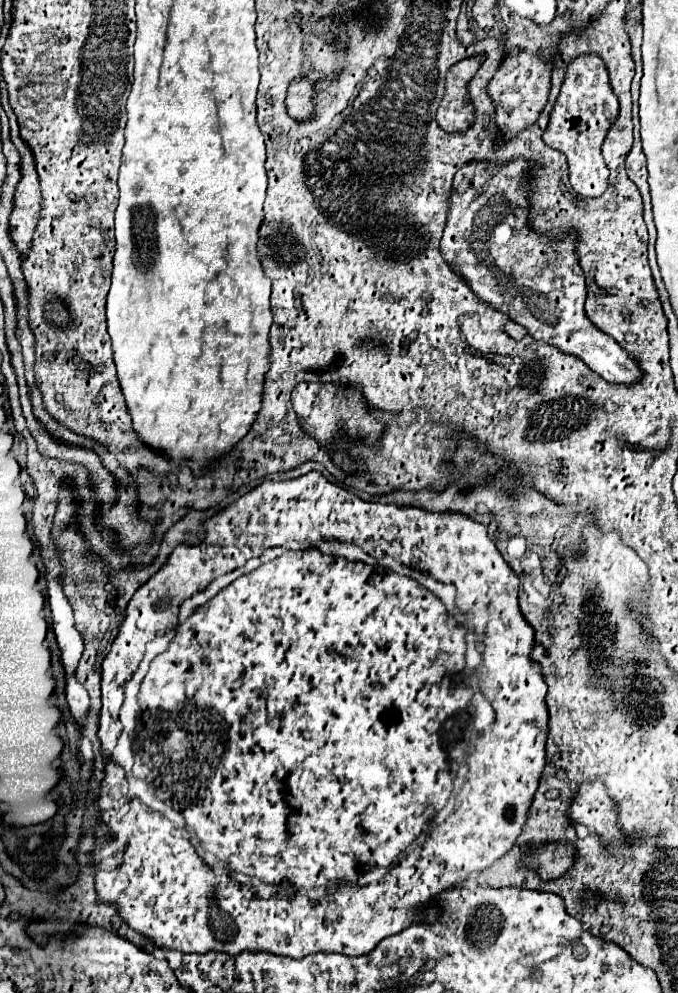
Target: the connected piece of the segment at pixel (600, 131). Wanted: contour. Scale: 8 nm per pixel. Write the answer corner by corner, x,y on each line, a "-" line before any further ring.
584,54
568,66
568,74
556,106
550,114
550,124
544,130
544,142
568,156
570,184
584,198
600,198
606,192
610,170
600,154
600,144
610,128
610,122
618,116
618,100
612,94
608,72
596,54

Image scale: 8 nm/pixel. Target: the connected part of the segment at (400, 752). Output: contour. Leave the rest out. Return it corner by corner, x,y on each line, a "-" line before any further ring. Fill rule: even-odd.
308,472
308,474
304,474
304,476
298,476
298,478
292,478
292,480
278,480
278,482
272,482
272,480
264,480
264,482
262,482
262,484
258,484
258,486
256,486
256,488
252,488
252,490
250,490
250,492
246,492
246,494
244,494
244,496
242,496
242,498
238,498
238,500
236,500
236,502
232,502
232,504
230,504
230,506
226,506
226,508
224,508
224,510
220,510
220,512
218,512
218,514
214,514
214,516
212,516
212,518
206,518
206,520
204,520
204,522
202,522
202,528
204,528
204,530
206,530
206,532
204,532
204,540
202,540
202,542
198,542
198,544
186,544
186,542
182,542
182,544
178,544
178,546
176,546
176,548
174,548
174,550
172,550
172,554
170,554
170,556
168,556
168,560
166,560
166,562
164,562
164,564
162,564
162,568
160,568
160,570
158,570
158,572
156,572
156,574
154,574
154,576
152,576
152,578
150,578
150,580
148,580
148,582
144,582
144,584
142,584
142,586
140,586
140,588
138,588
138,592
136,592
136,594
134,594
134,596
132,596
132,600
130,600
130,602
128,602
128,606
126,606
126,612
124,612
124,620
122,620
122,622
120,622
120,628
118,628
118,636
116,636
116,640
114,640
114,642
112,642
112,650
110,650
110,654
108,654
108,656
106,656
106,658
104,658
104,662
102,662
102,708
100,708
100,728
98,728
98,738
100,738
100,742
102,742
102,750
104,750
104,756
110,756
110,750
112,750
112,748
114,748
114,744
116,744
116,740
118,740
118,743
117,743
117,745
116,745
116,747
115,747
115,748
114,748
114,750
113,750
113,752
112,752
112,754
111,754
111,757
110,757
110,759
111,759
111,760
112,760
112,761
114,761
114,762
115,762
115,763
118,763
118,764
119,764
119,765
120,765
120,766
122,766
122,767
123,767
123,768
124,768
124,770
125,770
125,772
124,772
124,770
122,770
122,768
120,768
120,766
118,766
118,764
110,764
110,762
108,762
108,768
106,768
106,776
104,776
104,780
102,780
102,784
100,784
100,796
98,796
98,798
96,798
96,808
98,808
98,816
96,816
96,820
98,820
98,824
96,824
96,844
94,844
94,852
92,852
92,862
94,862
94,888
96,888
96,900
98,900
98,902
100,902
100,904
108,904
108,906
112,906
112,908
114,908
114,910
116,910
116,912
118,912
118,916
120,916
120,918
122,918
122,920
124,920
124,922
126,922
126,924
128,924
128,926
134,926
134,930
136,930
136,932
140,932
140,934
142,934
142,936
146,936
146,938
150,938
150,940
152,940
152,942
154,942
154,944
156,944
156,946
158,946
158,948
164,948
164,950
178,950
178,952
210,952
210,950
214,950
214,952
224,952
224,954
228,954
228,956
238,956
238,954
240,954
240,952
272,952
272,954
284,954
284,956
294,956
294,958
302,958
302,956
306,956
306,954
314,954
314,952
336,952
336,954
346,954
346,956
362,956
362,954
366,954
366,952
370,952
370,950
372,950
372,948
374,948
374,946
376,946
376,944
378,944
378,942
380,942
380,940
382,940
382,938
386,938
386,936
392,936
392,934
398,934
398,932
402,932
402,930
406,930
406,928
408,928
408,926
412,926
412,924
414,924
414,922
436,922
436,920
438,920
438,918
440,918
440,916
442,916
442,906
436,906
436,898
438,898
438,896
440,896
440,894
442,894
442,892
448,892
448,890
452,890
452,888
456,888
456,886
458,886
458,884
462,884
462,882
466,882
466,880
468,880
468,878
470,878
470,874
472,874
472,872
482,872
482,870
484,870
484,868
488,868
488,866
492,866
492,864
494,864
494,862
496,862
496,860
498,860
498,858
502,858
502,856
504,856
504,854
506,854
506,852
510,852
510,850
512,850
512,846
514,846
514,842
516,842
516,838
518,838
518,836
520,836
520,834
522,834
522,830
524,830
524,824
526,824
526,820
528,820
528,812
530,812
530,806
532,806
532,800
534,800
534,792
536,792
536,790
538,790
538,782
540,782
540,778
542,778
542,770
544,770
544,766
546,766
546,740
544,740
544,736
546,736
546,724
548,724
548,718
550,718
550,716
548,716
548,708
546,708
546,692
548,692
548,686
546,686
546,682
544,682
544,674
542,674
542,666
540,666
540,662
534,662
534,660
532,660
532,656
530,656
530,654
532,654
532,650
534,650
534,646
536,646
536,638
534,638
534,634
536,634
536,632
534,632
534,628
532,628
532,626
530,626
530,624
528,624
528,622
526,622
526,618
524,618
524,616
522,616
522,614
520,614
520,606
518,606
518,574
516,574
516,572
514,572
514,570
512,570
512,568
510,568
510,566
508,566
508,564
506,564
506,560
504,560
504,558
502,558
502,554
500,554
500,552
498,552
498,548
496,548
496,544
494,544
494,542
490,542
490,538
488,538
488,530
486,530
486,526
482,526
482,524
478,524
478,522
476,522
476,520
472,520
472,518
464,518
464,516
462,516
462,514
460,514
460,512
450,512
450,510
448,510
448,512
430,512
430,510
424,510
424,508
416,508
416,506
398,506
398,504
382,504
382,502
366,502
366,500
362,500
362,498
358,498
358,496
356,496
356,494
352,494
352,492
350,492
350,490
346,490
346,488
342,488
342,486
338,486
338,484
336,484
336,482
330,482
330,480
328,480
328,478
326,478
326,476
324,476
324,474
322,474
322,472
-
378,554
390,554
390,556
394,556
394,558
396,558
396,560
400,560
400,562
406,562
406,564
412,564
412,566
414,566
414,568
420,568
420,570
426,570
426,572
432,572
432,574
434,574
434,576
436,576
436,578
438,578
438,580
440,580
440,582
439,582
439,581
437,581
437,580
435,580
435,579
434,579
434,578
433,578
433,577
432,577
432,576
431,576
431,575
430,575
430,574
428,574
428,573
423,573
423,572
420,572
420,571
418,571
418,570
415,570
415,569
412,569
412,568
411,568
411,567
409,567
409,566
407,566
407,565
404,565
404,564
401,564
401,563
399,563
399,562
397,562
397,561
395,561
395,560
394,560
394,559
393,559
393,558
392,558
392,557
390,557
390,556
385,556
385,565
378,565
378,566
376,566
376,563
377,563
377,564
378,564
378,561
376,561
376,559
375,559
375,558
374,558
374,557
372,557
372,556
378,556
-
455,599
456,599
456,600
458,600
458,606
460,606
460,610
464,610
464,612
466,612
466,614
468,614
468,622
466,622
466,626
468,626
468,630
476,630
476,632
480,632
480,634
484,634
484,664
482,664
482,652
480,652
480,646
478,646
478,644
479,644
479,641
478,641
478,640
480,640
480,638
479,638
479,637
478,637
478,635
477,635
477,634
476,634
476,633
474,633
474,632
471,632
471,633
469,633
469,634
468,634
468,630
466,630
466,626
460,626
460,624
458,624
458,622
456,622
456,620
462,620
462,621
465,621
465,620
466,620
466,619
467,619
467,618
466,618
466,616
465,616
465,615
463,615
463,614
462,614
462,613
461,613
461,612
459,612
459,609
458,609
458,608
457,608
457,607
456,607
456,605
455,605
-
464,664
466,664
466,665
465,665
465,670
466,670
466,671
471,671
471,670
473,670
473,669
475,669
475,668
476,668
476,674
478,674
478,680
480,680
480,682
478,682
478,684
480,684
480,690
482,690
482,694
484,694
484,696
486,696
486,698
488,698
488,700
490,700
490,701
488,701
488,700
487,700
487,701
484,701
484,708
476,708
476,711
475,711
475,712
473,712
473,713
471,713
471,719
470,719
470,712
472,712
472,710
470,710
470,700
468,700
468,702
466,702
466,704
462,704
462,706
460,706
460,702
462,702
462,700
458,700
458,694
460,694
460,692
462,692
462,690
466,690
466,696
464,696
464,698
468,698
468,678
464,678
-
132,674
133,674
133,675
137,675
137,688
136,688
136,689
137,689
137,691
136,691
136,692
134,692
134,691
132,691
132,690
134,690
134,688
131,688
131,686
130,686
130,685
129,685
129,687
128,687
128,686
127,686
127,684
126,684
126,686
125,686
125,688
124,688
124,693
125,693
125,701
124,701
124,703
123,703
123,705
122,705
122,700
124,700
124,694
122,694
122,684
124,684
124,682
126,682
126,680
128,680
128,678
130,678
130,676
132,676
-
464,741
467,741
467,750
466,750
466,751
465,751
465,752
466,752
466,753
468,753
468,754
469,754
469,755
470,755
470,758
468,758
468,760
467,760
467,762
466,762
466,763
463,763
463,764
459,764
459,765
458,765
458,767
459,767
459,768
457,768
457,771
456,771
456,772
457,772
457,777
456,777
456,779
455,779
455,781
454,781
454,772
452,772
452,750
454,750
454,748
456,748
456,746
458,746
458,744
462,744
462,742
464,742
-
131,771
132,771
132,774
134,774
134,776
136,776
136,778
142,778
142,780
144,780
144,782
146,782
146,784
148,784
148,786
152,786
152,788
154,788
154,794
156,794
156,798
160,798
160,800
162,800
162,802
164,802
164,804
168,804
168,806
174,806
174,810
180,810
180,812
182,812
182,816
184,816
184,818
186,818
186,828
188,828
188,832
190,832
190,834
192,834
192,836
196,836
196,838
198,838
198,842
200,842
200,846
178,846
178,828
176,828
176,826
174,826
174,824
172,824
172,822
170,822
170,820
168,820
168,818
166,818
166,816
164,816
164,814
162,814
162,812
156,812
156,810
150,810
150,808
146,808
146,806
144,806
144,804
132,804
132,802
130,802
130,800
128,800
128,796
126,796
126,792
128,792
128,782
130,782
130,778
132,778
132,777
131,777
-
420,834
428,834
428,835
427,835
427,836
425,836
425,840
423,840
423,841
424,841
424,842
426,842
426,846
422,846
422,844
424,844
424,842
423,842
423,843
420,843
420,844
419,844
419,846
415,846
415,844
413,844
413,846
410,846
410,844
412,844
412,842
414,842
414,840
416,840
416,838
418,838
418,836
420,836
-
364,872
366,872
366,873
367,873
367,886
364,886
364,888
358,888
358,886
354,886
354,882
356,882
356,880
358,880
358,876
360,876
360,874
364,874
-
254,878
260,878
260,880
262,880
262,882
266,882
266,884
274,884
274,886
276,886
276,884
290,884
290,886
296,886
296,888
304,888
304,890
310,890
310,888
334,888
334,890
328,890
328,892
330,892
330,896
328,896
328,898
326,898
326,900
322,900
322,902
308,902
308,896
306,896
306,894
294,894
294,896
272,896
272,898
268,898
268,900
264,900
264,902
262,902
262,896
256,896
256,890
254,890
254,884
252,884
252,882
254,882

